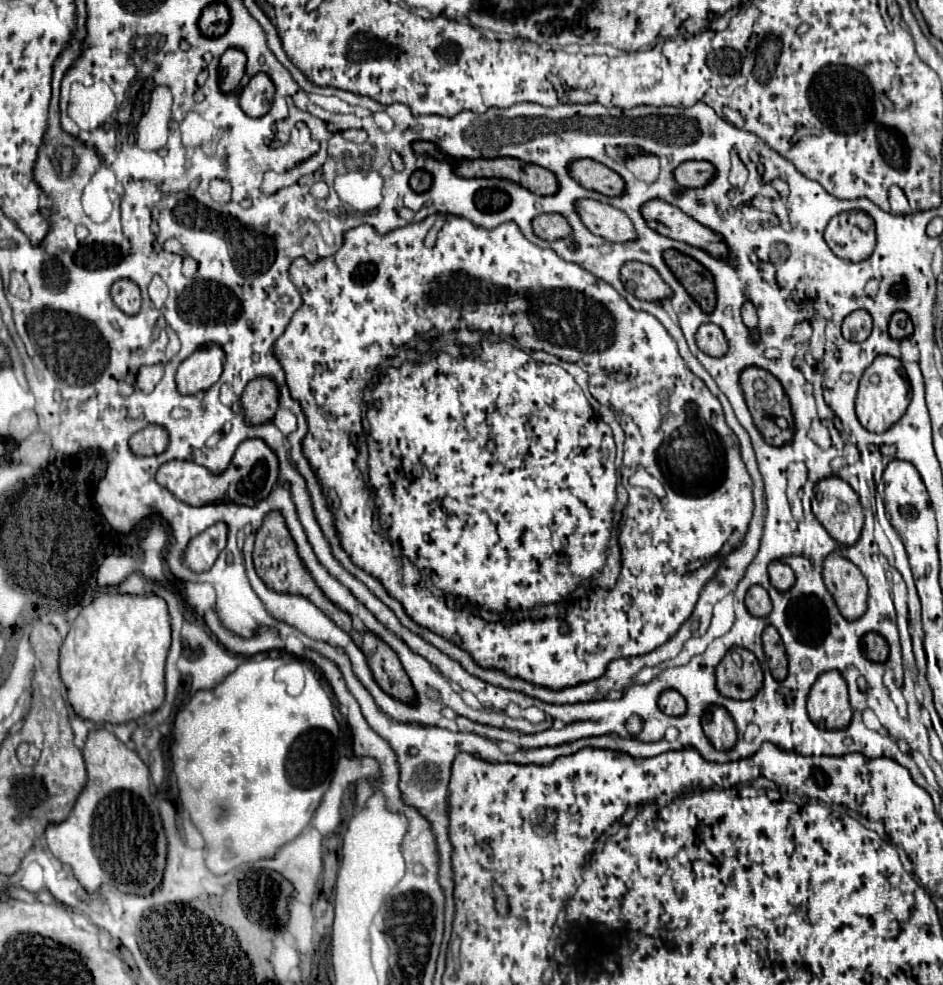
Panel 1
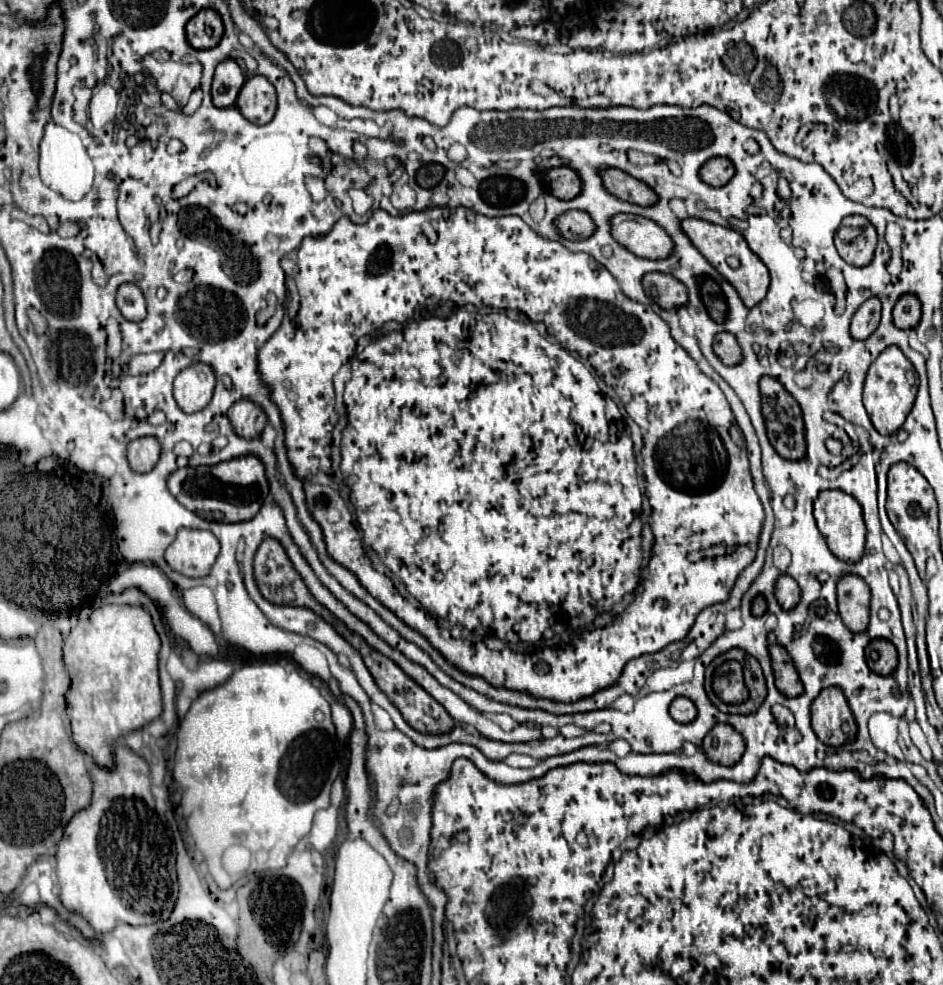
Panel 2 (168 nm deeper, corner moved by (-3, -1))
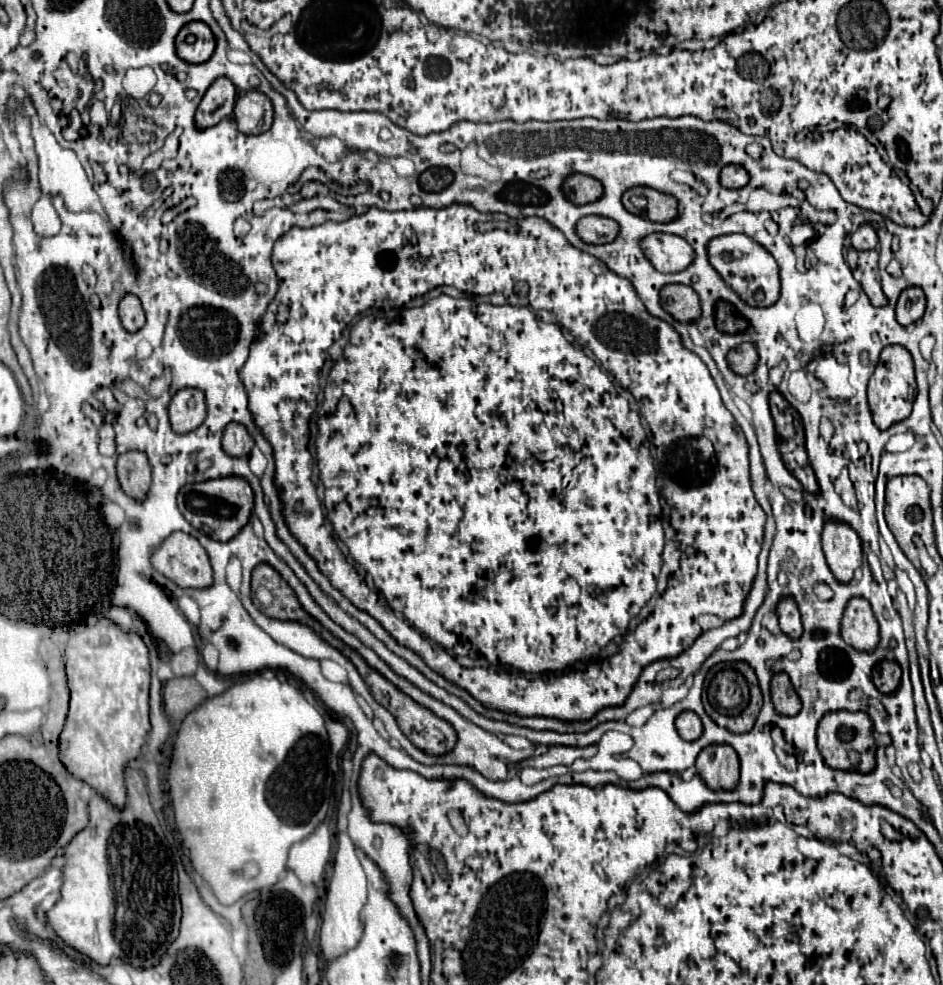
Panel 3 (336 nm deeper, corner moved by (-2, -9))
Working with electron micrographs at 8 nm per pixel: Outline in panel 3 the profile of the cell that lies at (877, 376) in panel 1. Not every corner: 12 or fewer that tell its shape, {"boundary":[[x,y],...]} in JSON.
{"boundary":[[900,344],[882,350],[868,382],[874,424],[908,418],[914,362]]}

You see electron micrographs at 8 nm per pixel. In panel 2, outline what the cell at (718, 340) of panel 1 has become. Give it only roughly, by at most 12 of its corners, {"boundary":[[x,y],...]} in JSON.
{"boundary":[[719,332],[713,350],[719,360],[733,366],[741,360],[741,350],[733,334]]}

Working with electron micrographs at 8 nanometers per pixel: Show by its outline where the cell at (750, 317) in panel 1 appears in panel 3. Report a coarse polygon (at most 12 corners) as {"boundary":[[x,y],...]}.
{"boundary":[[746,234],[714,238],[710,264],[750,306],[780,296],[774,256]]}

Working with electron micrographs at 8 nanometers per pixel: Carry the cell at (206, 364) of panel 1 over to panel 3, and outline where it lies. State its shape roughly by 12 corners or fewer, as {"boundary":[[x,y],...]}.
{"boundary":[[196,388],[176,392],[170,426],[192,432],[206,418],[204,394]]}

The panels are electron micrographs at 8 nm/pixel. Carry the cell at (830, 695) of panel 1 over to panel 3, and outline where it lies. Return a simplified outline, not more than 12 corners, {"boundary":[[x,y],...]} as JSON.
{"boundary":[[828,712],[818,750],[834,770],[872,772],[878,742],[866,712]]}

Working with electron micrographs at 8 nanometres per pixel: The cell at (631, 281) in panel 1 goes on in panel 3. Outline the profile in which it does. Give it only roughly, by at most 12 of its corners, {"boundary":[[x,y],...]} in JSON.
{"boundary":[[684,284],[662,290],[662,306],[678,322],[700,316],[698,294]]}

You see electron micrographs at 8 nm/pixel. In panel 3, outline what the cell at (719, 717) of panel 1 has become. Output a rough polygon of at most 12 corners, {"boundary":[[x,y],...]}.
{"boundary":[[708,746],[696,774],[710,790],[734,790],[740,762],[730,746]]}

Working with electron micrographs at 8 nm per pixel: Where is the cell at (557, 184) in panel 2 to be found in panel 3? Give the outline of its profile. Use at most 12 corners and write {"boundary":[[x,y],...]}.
{"boundary":[[572,174],[564,192],[574,204],[602,196],[602,184],[586,174]]}

